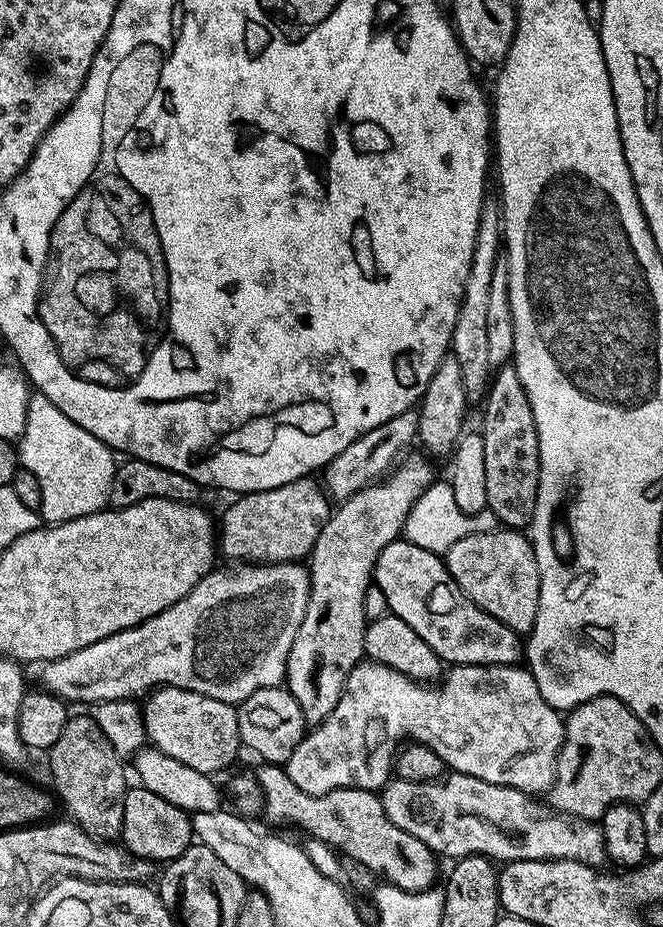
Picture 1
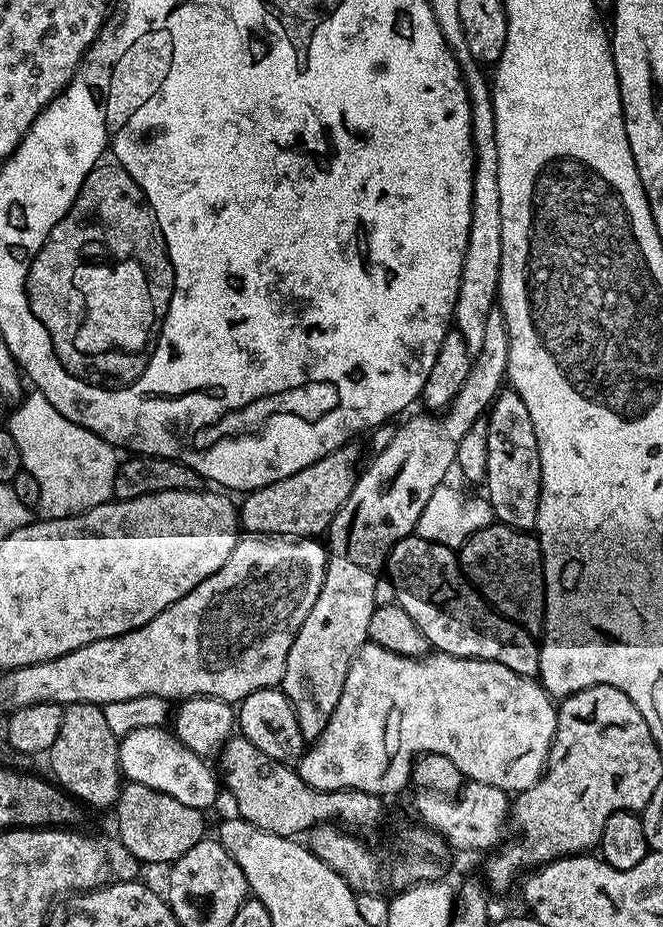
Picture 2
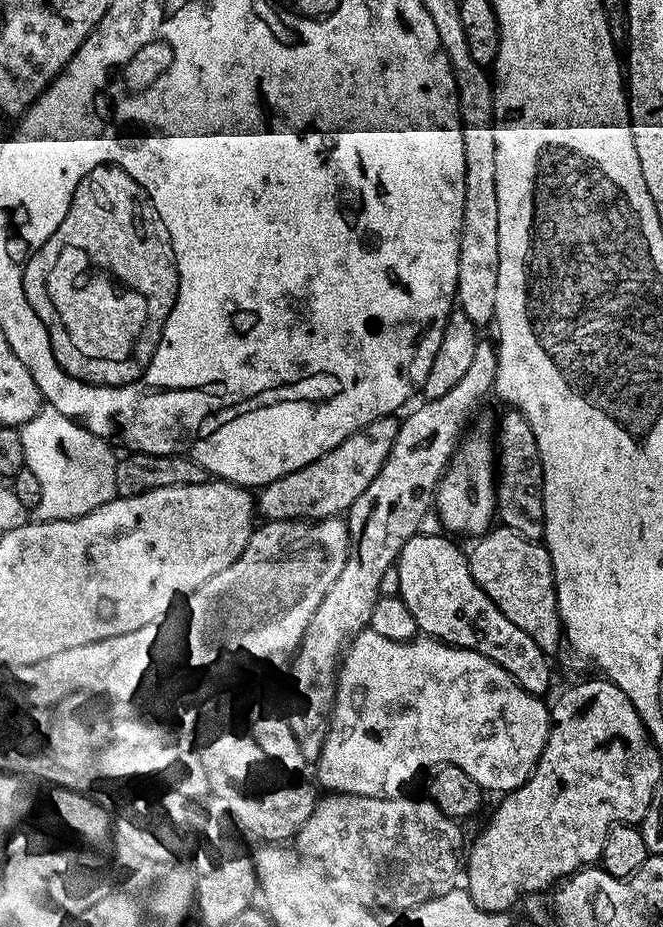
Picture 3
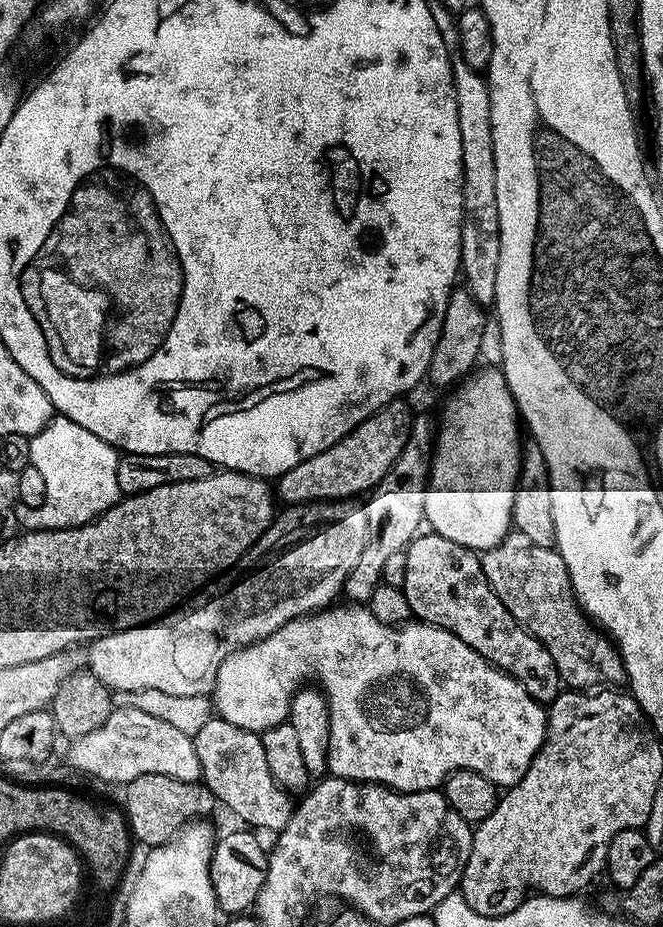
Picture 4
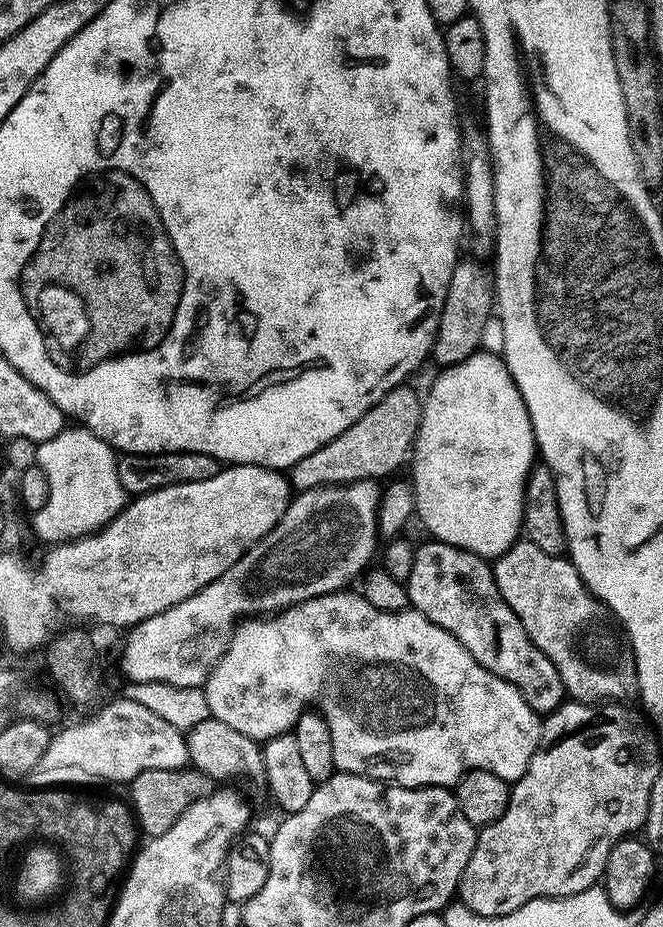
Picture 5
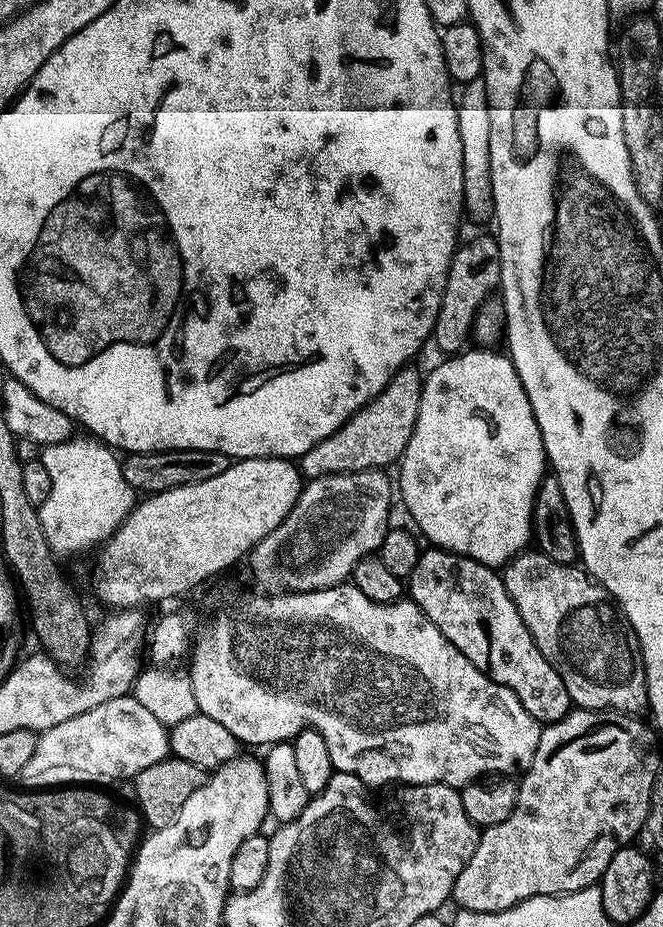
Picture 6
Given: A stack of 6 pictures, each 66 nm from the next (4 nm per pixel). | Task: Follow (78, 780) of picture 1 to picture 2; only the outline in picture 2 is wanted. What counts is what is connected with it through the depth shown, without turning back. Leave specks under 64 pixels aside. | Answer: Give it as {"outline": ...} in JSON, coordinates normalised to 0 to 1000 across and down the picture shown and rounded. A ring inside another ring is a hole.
{"outline":[[[106,759],[94,770],[94,787],[81,805],[69,813],[69,820],[78,827],[83,845],[113,861],[122,868],[134,867],[139,872],[173,873],[175,862],[181,860],[184,834],[181,831],[181,804],[178,796],[160,781],[160,770],[148,759]]]}

